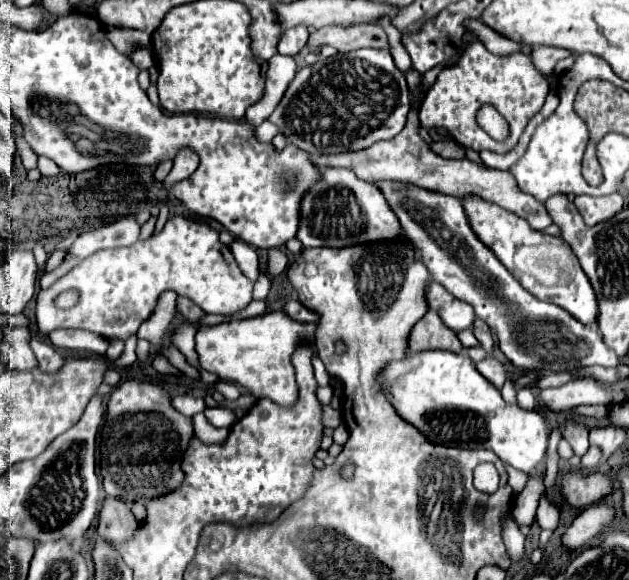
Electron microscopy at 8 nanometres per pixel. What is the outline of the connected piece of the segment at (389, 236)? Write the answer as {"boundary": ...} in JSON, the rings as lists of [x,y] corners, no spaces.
{"boundary":[[[345,168],[323,170],[323,180],[315,184],[303,198],[297,238],[303,242],[305,248],[345,248],[379,240],[393,240],[397,238],[397,234],[403,234],[401,224],[385,202],[381,190],[375,184],[357,178]]]}

